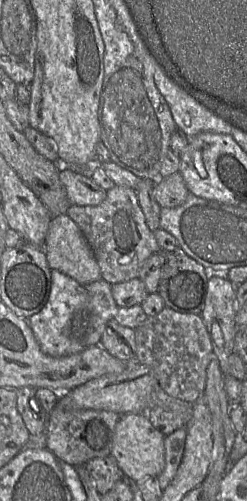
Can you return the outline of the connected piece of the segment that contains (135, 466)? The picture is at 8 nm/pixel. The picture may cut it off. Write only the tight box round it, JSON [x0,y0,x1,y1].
[111,413,165,483]

